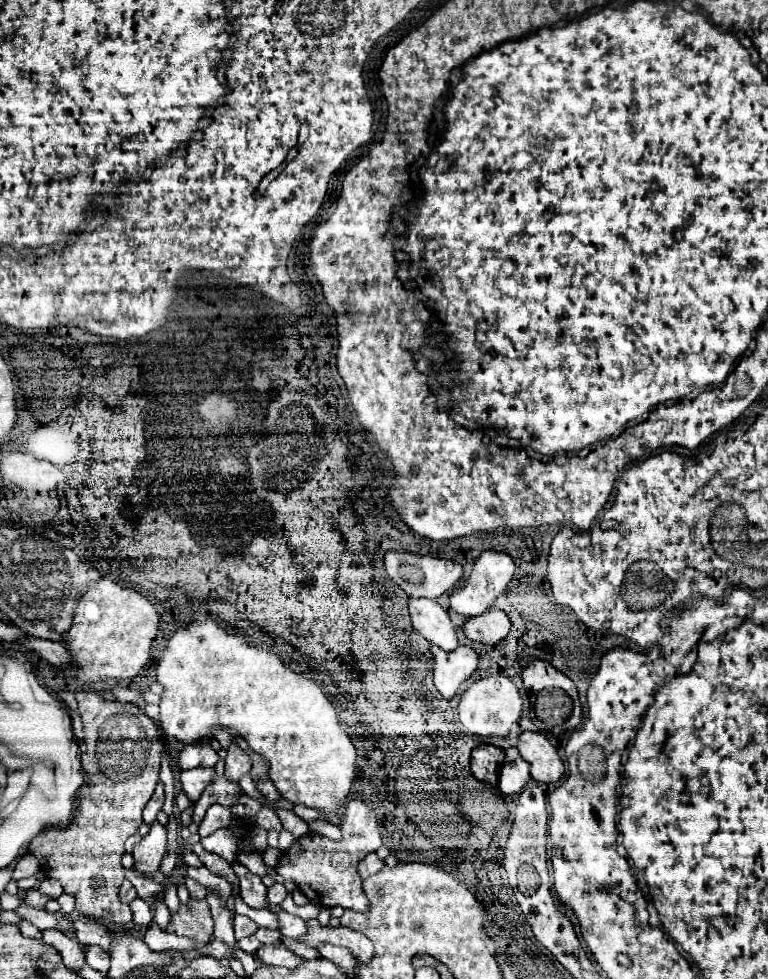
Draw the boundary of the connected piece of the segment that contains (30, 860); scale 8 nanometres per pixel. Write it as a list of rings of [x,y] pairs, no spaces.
[[[27,854],[27,856],[23,856],[23,858],[17,862],[17,866],[15,866],[15,870],[13,870],[13,880],[21,880],[21,878],[33,876],[33,874],[37,874],[37,872],[39,872],[39,862],[37,862],[37,858],[35,858],[33,854]]]

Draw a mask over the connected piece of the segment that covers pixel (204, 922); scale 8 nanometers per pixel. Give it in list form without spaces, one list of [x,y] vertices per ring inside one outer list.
[[[191,898],[189,904],[181,904],[175,914],[171,914],[171,922],[165,932],[173,932],[177,936],[187,936],[195,944],[207,944],[213,940],[213,920],[209,912],[207,900]]]

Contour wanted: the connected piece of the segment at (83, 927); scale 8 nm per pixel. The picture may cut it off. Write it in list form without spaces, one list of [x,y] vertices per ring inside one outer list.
[[[77,916],[73,920],[73,932],[75,932],[75,938],[81,944],[99,944],[105,950],[109,950],[111,934],[109,934],[109,930],[105,926],[97,924],[95,920],[91,920],[87,916]]]

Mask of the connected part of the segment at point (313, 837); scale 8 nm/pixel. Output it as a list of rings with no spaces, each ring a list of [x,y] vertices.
[[[351,798],[347,802],[347,810],[341,818],[339,828],[345,834],[341,842],[329,840],[321,834],[311,834],[311,832],[307,836],[297,838],[289,848],[289,852],[275,866],[275,872],[283,876],[283,880],[293,880],[301,888],[301,892],[317,906],[323,906],[323,908],[341,906],[341,908],[353,908],[357,912],[363,912],[363,910],[369,910],[369,902],[361,888],[357,864],[367,854],[383,846],[379,820],[373,816],[371,806],[367,806],[361,798]]]

